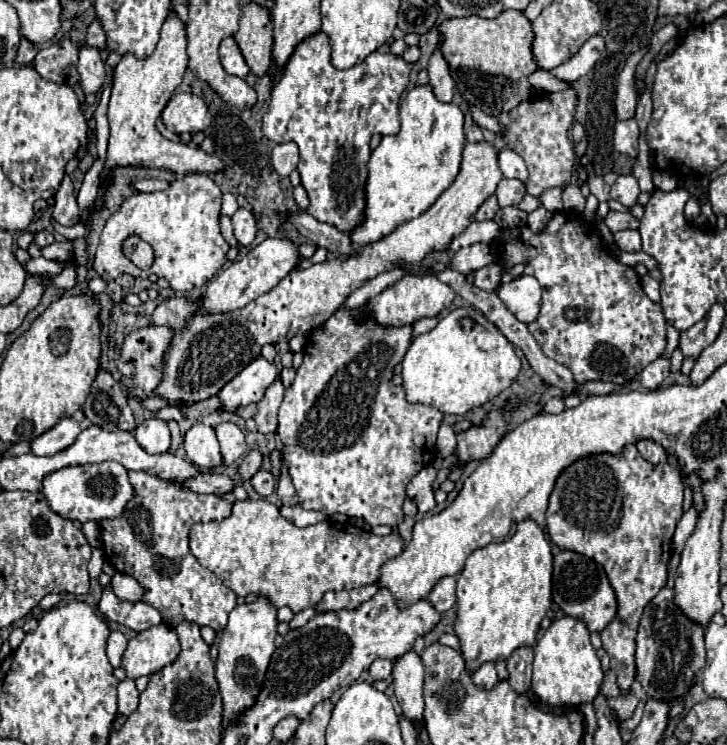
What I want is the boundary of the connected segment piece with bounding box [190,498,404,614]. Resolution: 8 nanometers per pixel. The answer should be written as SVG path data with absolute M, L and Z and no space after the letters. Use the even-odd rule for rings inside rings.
M264 498L236 502L226 520L194 524L190 530L190 550L196 560L214 572L236 596L268 596L274 608L288 606L294 614L316 606L328 590L376 584L380 566L400 554L402 548L404 540L398 532L376 536L352 524L330 520L298 528Z

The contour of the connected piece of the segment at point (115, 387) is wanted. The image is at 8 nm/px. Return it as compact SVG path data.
M98 370L98 376L90 388L90 394L82 406L86 418L104 430L128 430L136 428L128 398L124 396L120 382L106 370Z

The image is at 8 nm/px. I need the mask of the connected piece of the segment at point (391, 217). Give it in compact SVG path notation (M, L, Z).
M430 84L414 86L406 100L400 106L400 132L396 136L384 136L380 146L372 152L368 162L368 184L366 184L366 212L364 222L358 226L350 238L354 244L370 244L380 240L382 236L388 236L392 230L396 230L400 224L420 216L424 210L428 210L436 198L454 182L458 170L460 170L460 156L462 148L466 144L464 136L464 114L454 102L440 102L434 96L434 90Z

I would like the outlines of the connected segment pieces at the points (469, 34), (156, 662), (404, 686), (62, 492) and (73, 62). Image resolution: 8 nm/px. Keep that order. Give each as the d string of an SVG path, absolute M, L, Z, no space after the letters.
M506 10L498 18L492 18L492 20L486 20L480 16L450 18L442 24L440 30L442 30L442 38L444 38L442 54L450 66L450 74L456 82L456 88L460 90L462 98L468 104L472 104L472 106L480 108L482 112L498 118L502 112L510 112L520 102L524 102L536 94L536 88L528 82L528 76L538 70L534 54L532 54L534 32L532 32L532 22L526 18L524 12Z
M158 624L128 640L122 666L126 668L128 678L136 680L140 676L160 672L166 664L172 664L178 658L178 652L180 644L176 630L166 624Z
M414 650L406 652L398 660L394 660L394 690L396 700L404 710L404 716L418 728L424 726L422 712L424 712L424 698L422 698L422 684L424 684L424 666L420 656Z
M118 462L68 466L52 472L42 482L42 494L46 496L50 508L70 520L102 520L116 518L122 514L124 504L134 496L132 484L128 482L128 470Z
M64 38L48 48L42 48L34 58L36 72L54 84L78 84L78 50Z

